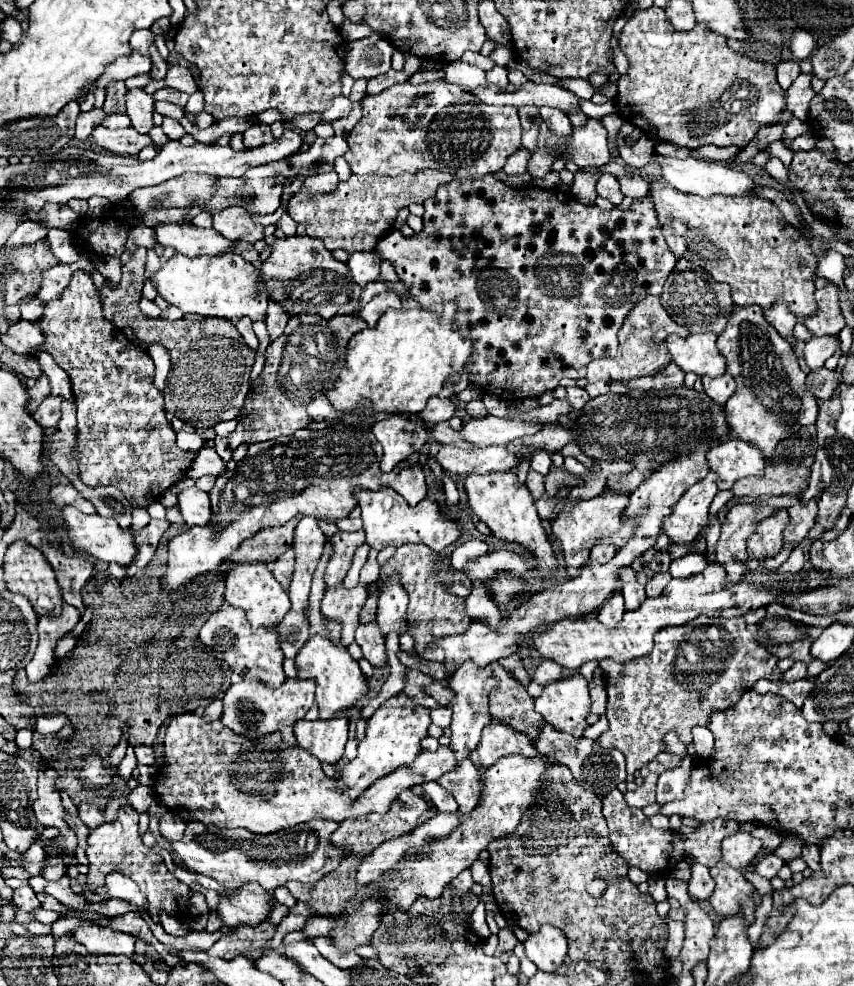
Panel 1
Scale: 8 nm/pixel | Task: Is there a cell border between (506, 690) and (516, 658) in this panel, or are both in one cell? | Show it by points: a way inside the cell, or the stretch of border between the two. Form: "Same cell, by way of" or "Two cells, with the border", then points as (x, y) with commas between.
Two cells, with the border (499, 661), (506, 670), (512, 672), (526, 687)

